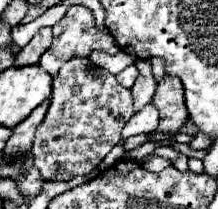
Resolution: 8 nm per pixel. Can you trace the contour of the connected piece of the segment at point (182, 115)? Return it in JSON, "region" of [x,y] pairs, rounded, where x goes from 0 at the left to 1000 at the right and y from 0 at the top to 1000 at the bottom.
{"region":[[[757,364],[720,411],[702,488],[739,536],[729,632],[739,641],[812,641],[821,612],[867,565],[867,536],[858,536],[849,478],[839,478],[830,383],[803,364]]]}

